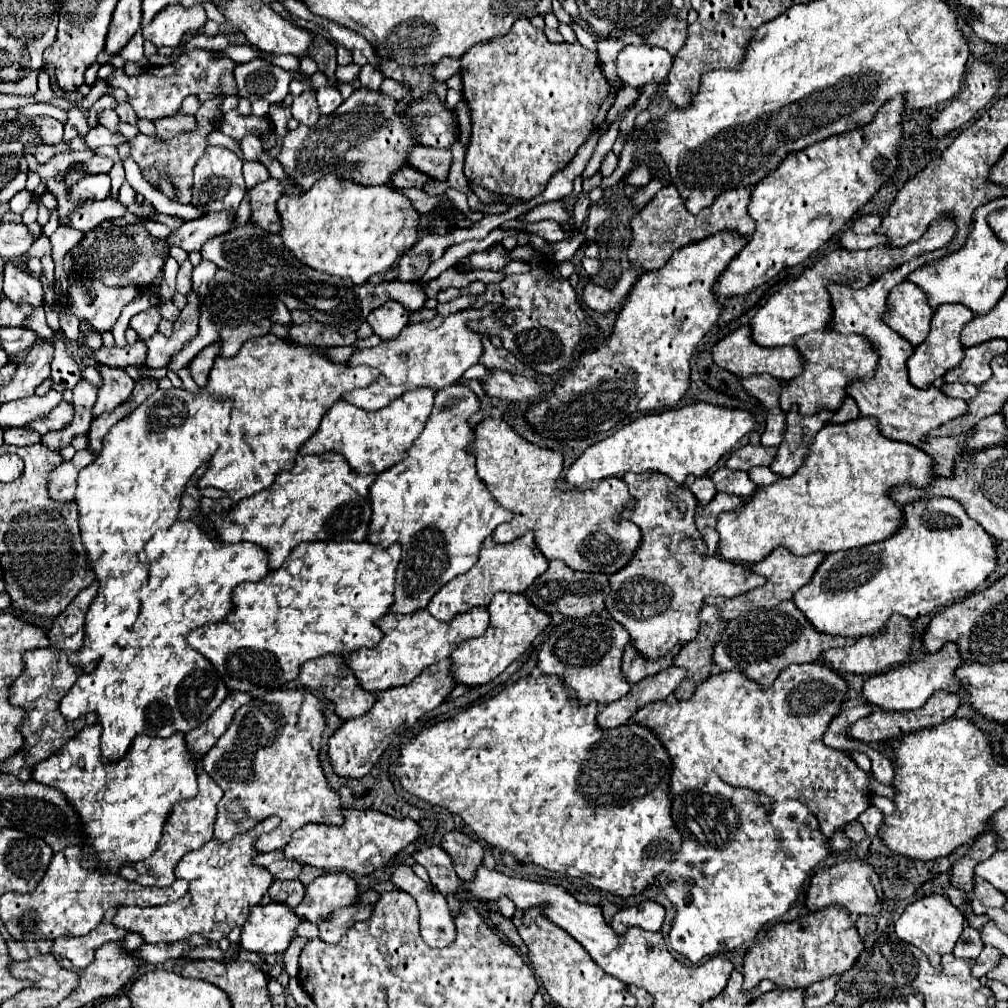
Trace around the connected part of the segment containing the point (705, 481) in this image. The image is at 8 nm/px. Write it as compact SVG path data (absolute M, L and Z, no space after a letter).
M704 475L704 477L696 477L696 479L686 479L686 485L692 489L694 497L698 497L698 503L708 503L714 495L716 495L716 489L714 489L714 483L710 483L710 479Z

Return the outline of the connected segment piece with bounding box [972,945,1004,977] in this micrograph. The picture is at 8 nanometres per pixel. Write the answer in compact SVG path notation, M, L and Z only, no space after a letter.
M984 945L980 957L976 959L976 965L974 965L974 969L972 969L972 975L974 975L974 977L984 977L990 969L994 969L994 967L1000 963L1002 957L1004 957L1002 951L998 951L998 949L992 947L992 945Z

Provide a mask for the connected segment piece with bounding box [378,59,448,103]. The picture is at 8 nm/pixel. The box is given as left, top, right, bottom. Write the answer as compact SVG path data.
M378 59L380 61L380 71L384 73L384 77L402 81L410 85L410 93L412 93L412 101L420 101L426 93L436 93L436 97L446 103L446 83L436 81L430 73L432 73L432 65L422 65L422 67L398 67L394 61L386 61L386 59Z

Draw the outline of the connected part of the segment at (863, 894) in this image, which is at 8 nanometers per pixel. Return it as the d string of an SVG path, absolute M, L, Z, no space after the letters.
M844 861L816 871L806 889L804 905L812 913L830 905L840 905L852 915L876 915L880 911L880 899L882 899L882 887L878 873L862 861Z

